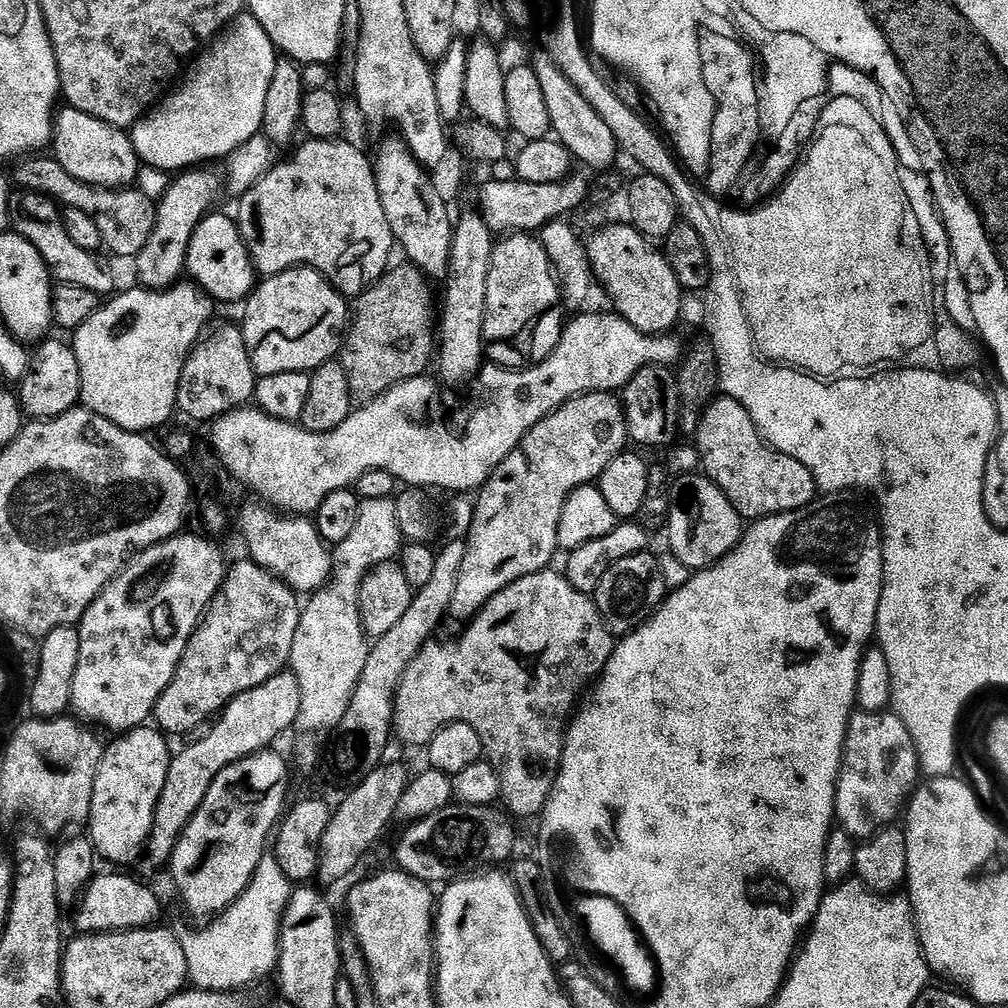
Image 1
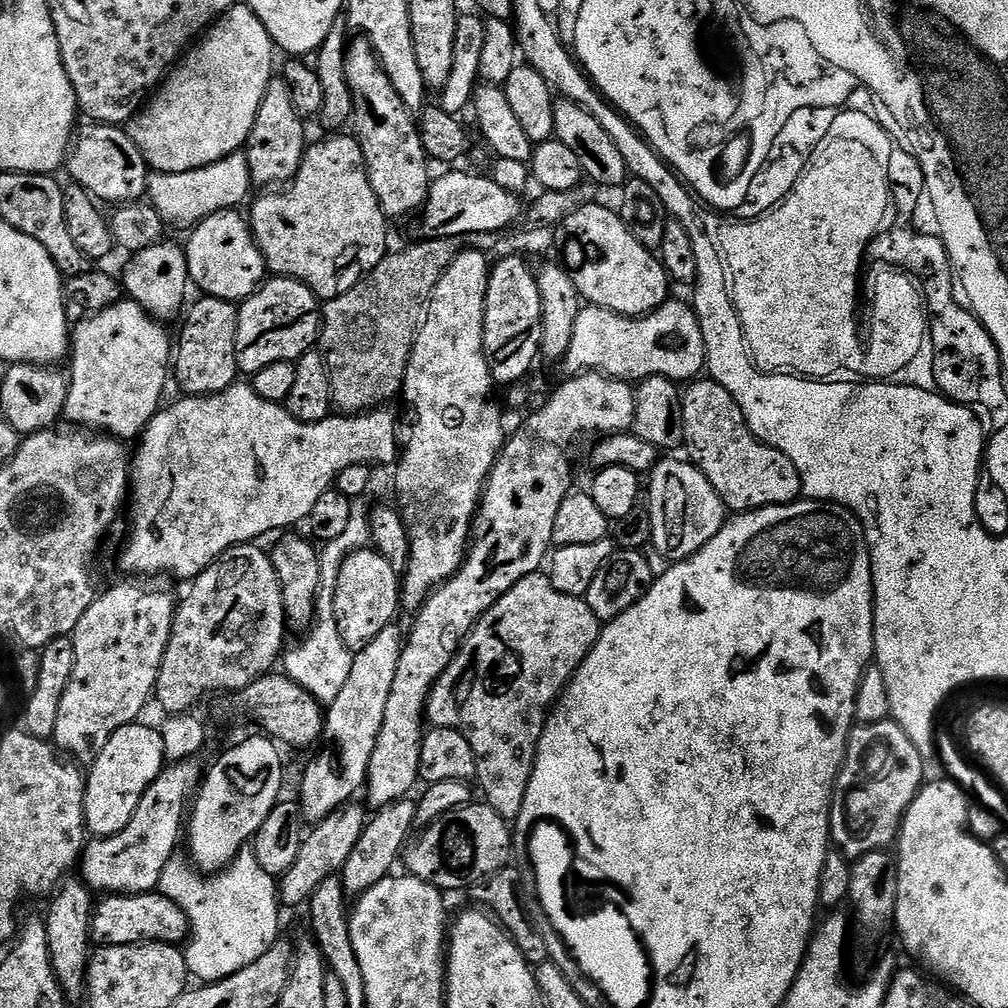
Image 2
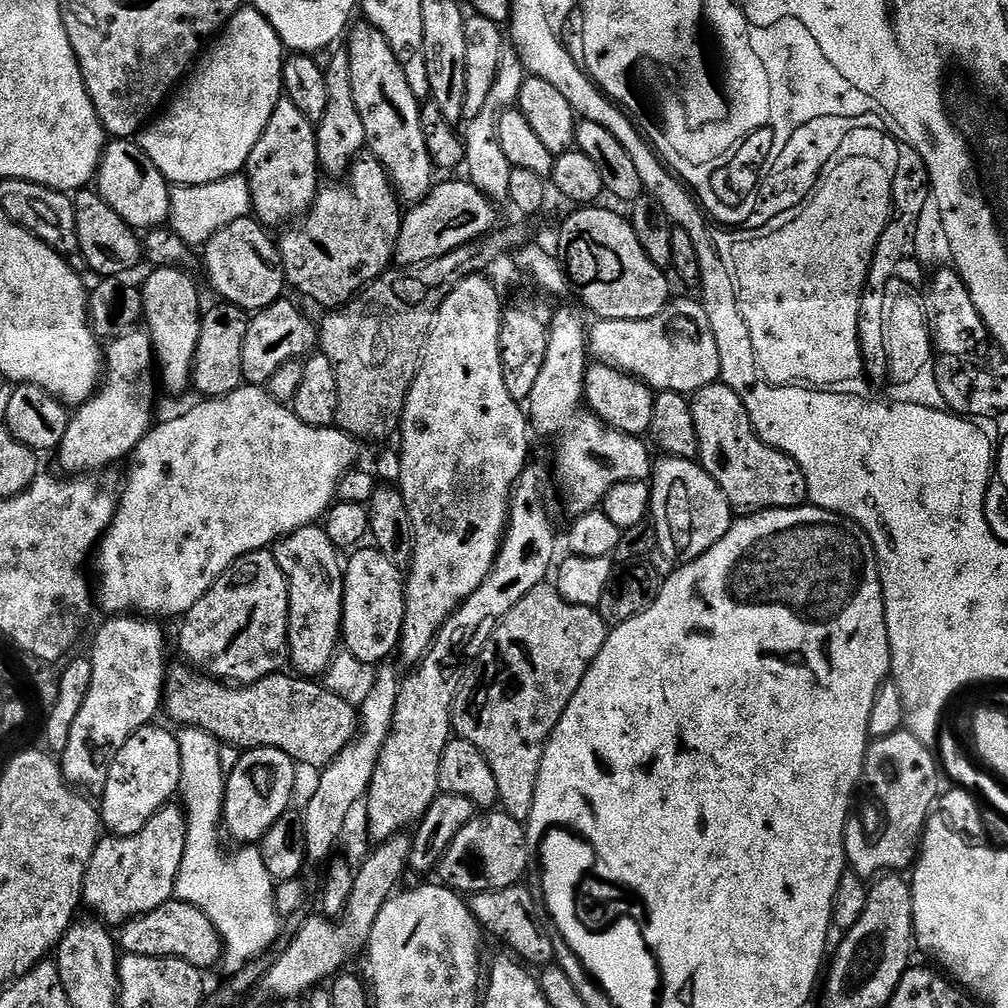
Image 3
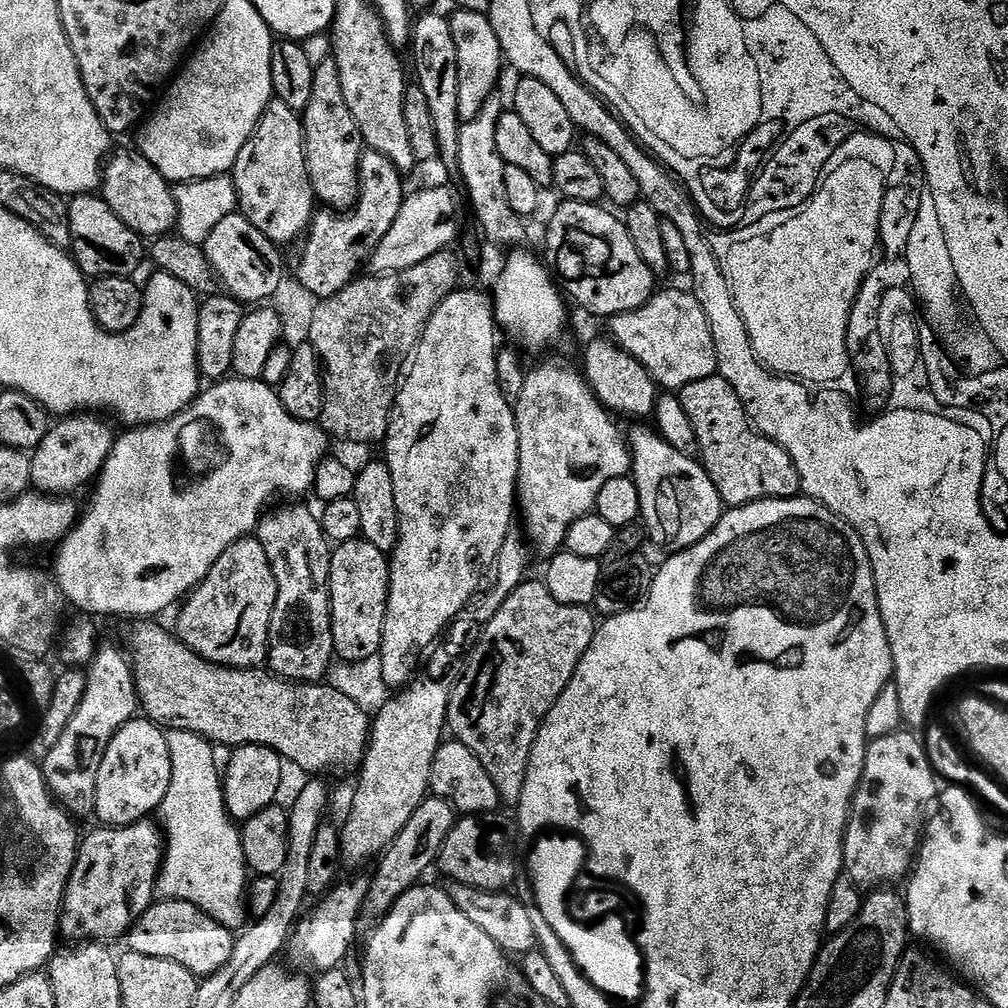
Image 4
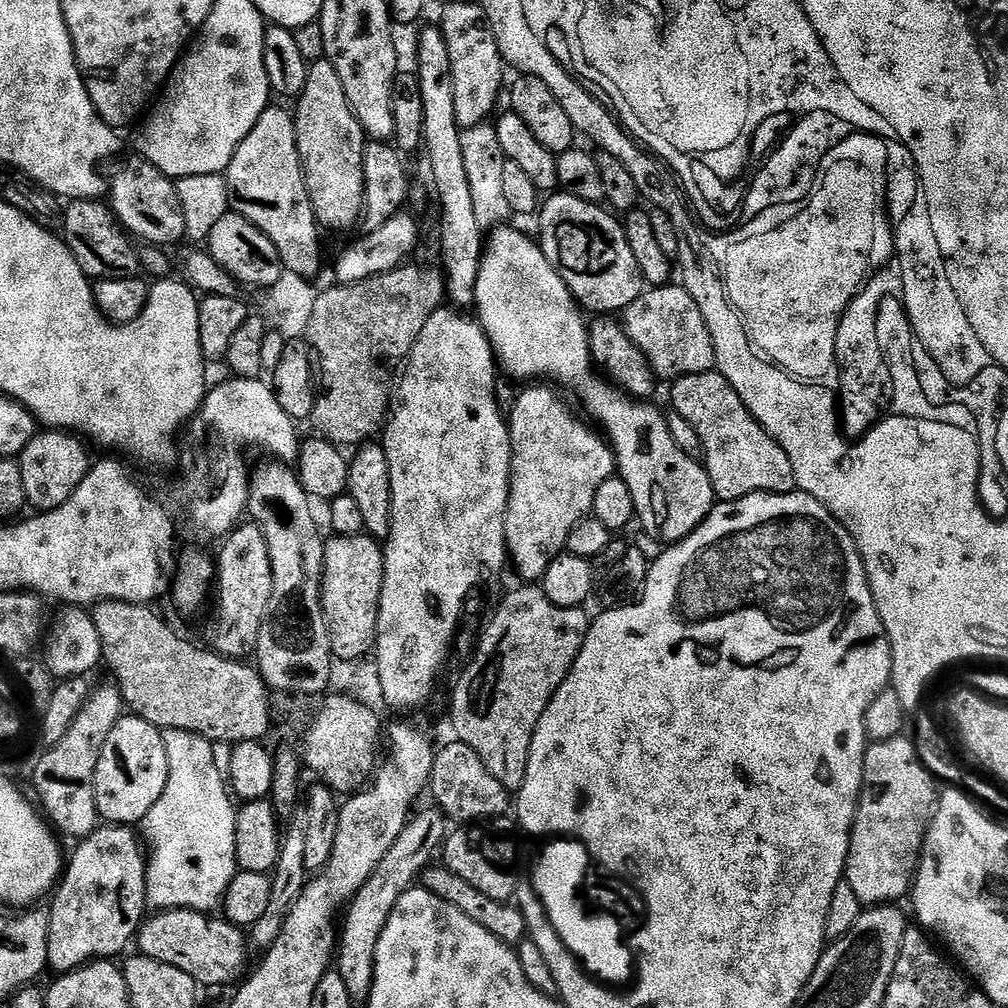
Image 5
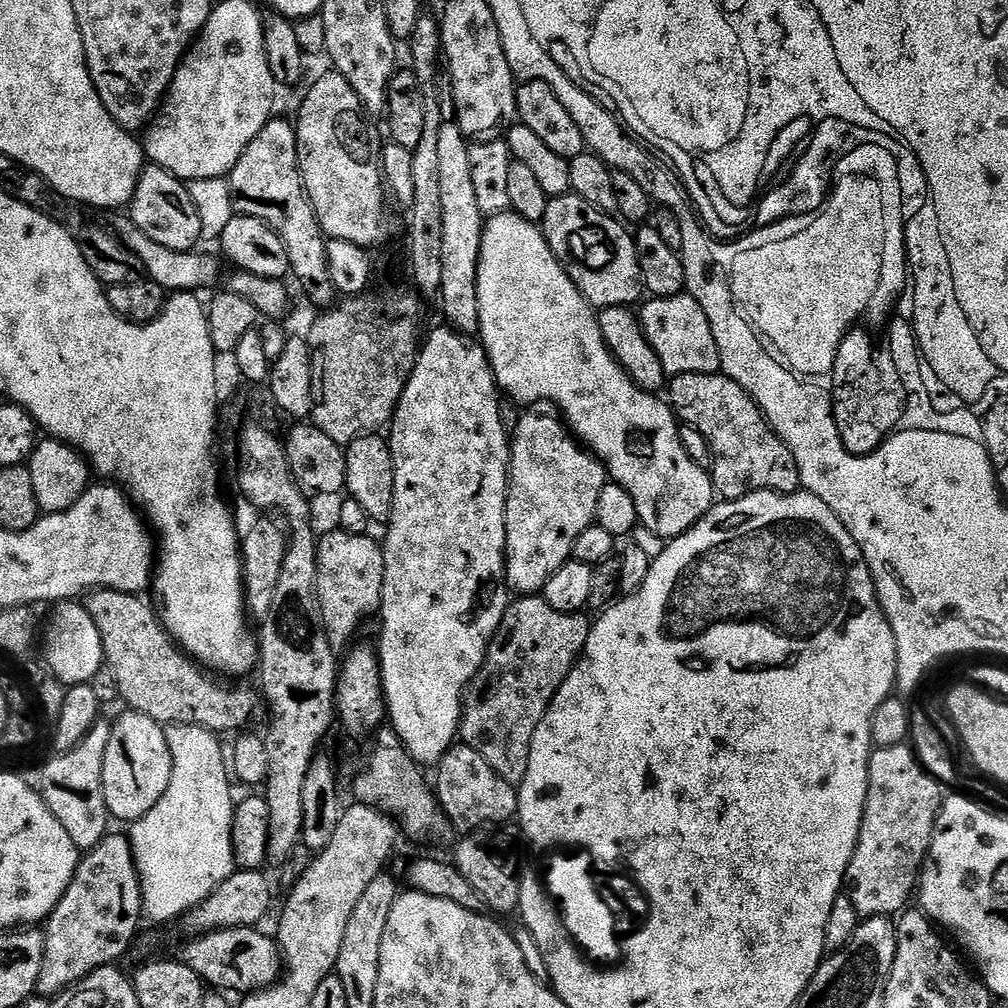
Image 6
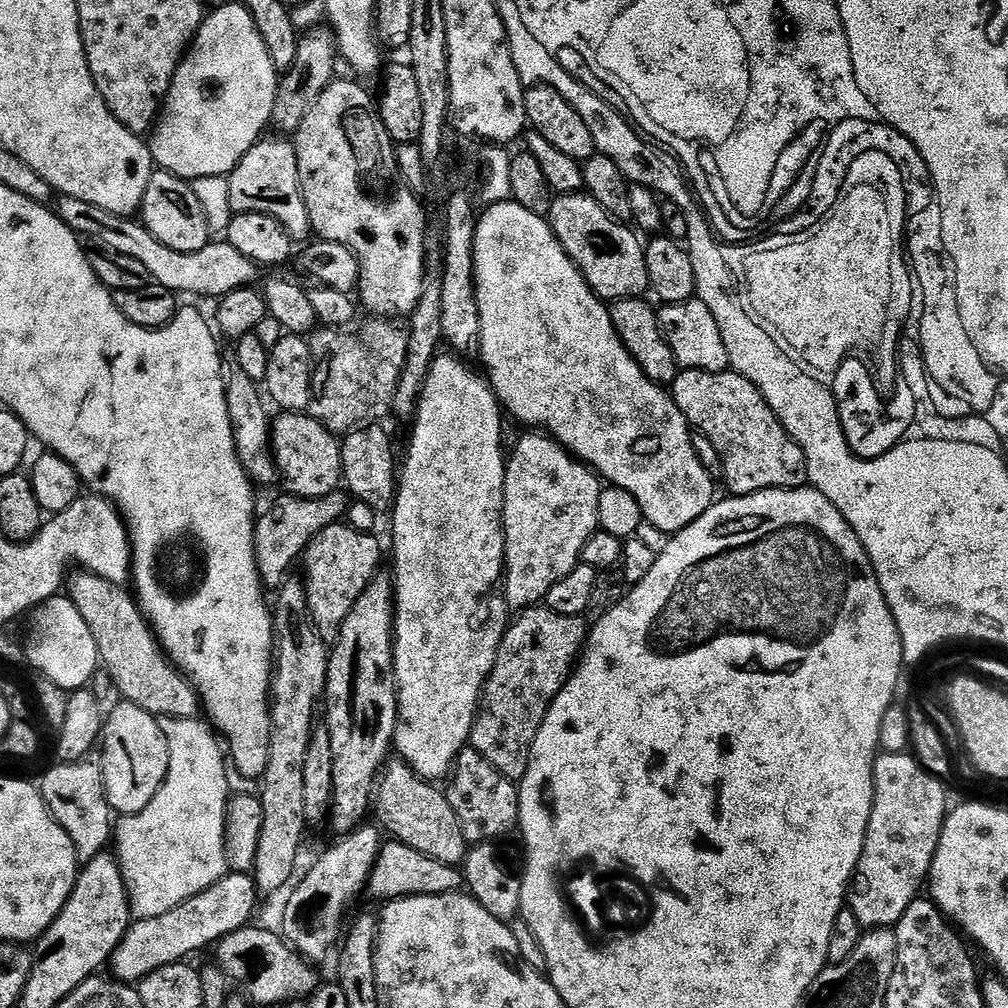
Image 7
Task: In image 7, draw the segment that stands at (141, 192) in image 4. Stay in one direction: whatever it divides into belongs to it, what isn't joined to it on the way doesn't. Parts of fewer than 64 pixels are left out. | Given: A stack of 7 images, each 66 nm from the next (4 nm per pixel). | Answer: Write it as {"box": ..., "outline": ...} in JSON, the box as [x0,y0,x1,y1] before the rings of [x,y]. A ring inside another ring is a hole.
{"box":[138,170,210,251],"outline":[[[163,170],[153,171],[144,190],[144,197],[140,202],[138,216],[144,228],[158,242],[172,250],[198,251],[202,250],[210,242],[208,223],[198,198],[185,181],[178,176],[170,175],[169,172]]]}

